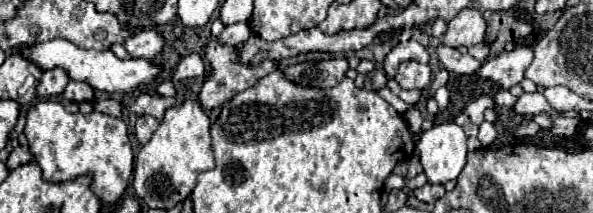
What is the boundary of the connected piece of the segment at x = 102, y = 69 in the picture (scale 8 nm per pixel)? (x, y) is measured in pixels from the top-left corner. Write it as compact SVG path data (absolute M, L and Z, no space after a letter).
M48 40L48 42L40 42L40 44L30 44L26 48L18 50L26 60L34 62L42 72L52 70L52 68L64 68L64 72L68 72L70 80L76 82L86 82L96 90L114 94L114 92L130 92L140 84L150 84L158 74L160 68L154 66L148 60L140 60L140 58L132 58L132 60L120 60L114 56L114 52L106 50L106 52L98 52L98 50L84 50L74 46L70 40Z

